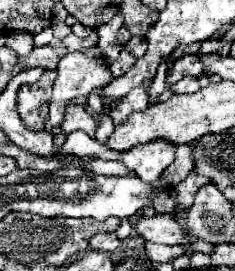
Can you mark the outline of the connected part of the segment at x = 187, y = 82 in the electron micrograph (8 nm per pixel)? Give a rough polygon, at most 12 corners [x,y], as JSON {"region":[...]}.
{"region":[[182,78],[172,84],[174,94],[194,94],[200,90],[196,78]]}

